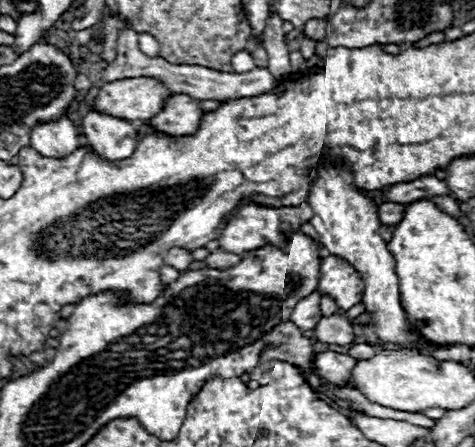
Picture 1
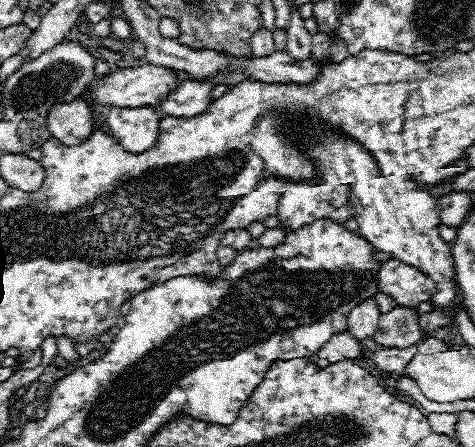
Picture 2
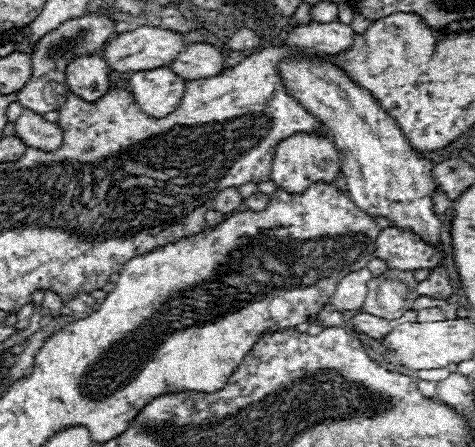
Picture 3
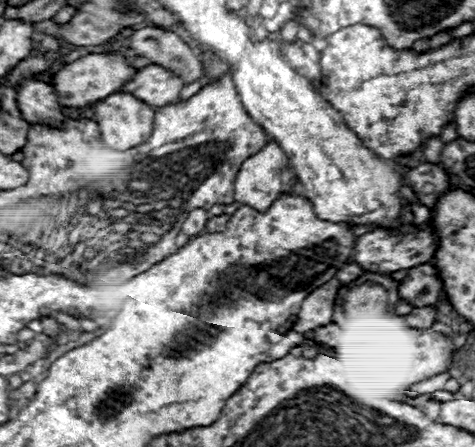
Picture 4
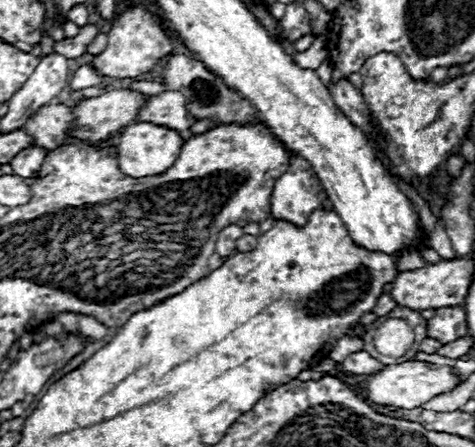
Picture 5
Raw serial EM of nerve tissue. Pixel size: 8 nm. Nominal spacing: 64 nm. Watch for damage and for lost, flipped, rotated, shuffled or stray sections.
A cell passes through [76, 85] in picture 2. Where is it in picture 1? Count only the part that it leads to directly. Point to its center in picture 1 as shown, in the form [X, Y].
[40, 86]

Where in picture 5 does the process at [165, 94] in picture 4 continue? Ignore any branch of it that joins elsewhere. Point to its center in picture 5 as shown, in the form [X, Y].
[168, 109]

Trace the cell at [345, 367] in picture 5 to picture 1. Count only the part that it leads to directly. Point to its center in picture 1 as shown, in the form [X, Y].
[335, 368]

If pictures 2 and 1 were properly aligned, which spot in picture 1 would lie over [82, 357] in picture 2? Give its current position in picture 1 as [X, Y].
[22, 360]

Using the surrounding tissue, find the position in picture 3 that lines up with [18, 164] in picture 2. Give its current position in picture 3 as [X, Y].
[40, 125]

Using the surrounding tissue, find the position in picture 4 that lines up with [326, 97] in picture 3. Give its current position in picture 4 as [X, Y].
[284, 115]

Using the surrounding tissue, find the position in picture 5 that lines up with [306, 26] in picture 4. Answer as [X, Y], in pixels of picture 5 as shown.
[339, 60]

